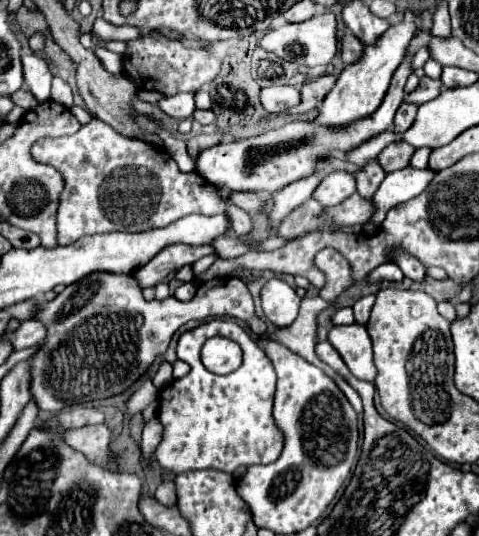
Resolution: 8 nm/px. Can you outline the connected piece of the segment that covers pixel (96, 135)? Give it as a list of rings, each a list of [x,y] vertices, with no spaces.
[[[93,118],[87,126],[81,126],[79,132],[61,138],[41,138],[37,146],[31,148],[33,160],[57,168],[65,178],[65,190],[61,192],[61,202],[57,210],[57,238],[59,244],[75,242],[85,234],[113,232],[113,230],[149,230],[161,228],[169,222],[183,218],[185,214],[223,214],[227,204],[219,196],[213,184],[205,182],[197,172],[181,172],[169,152],[161,146],[127,138],[115,132],[109,124]]]

